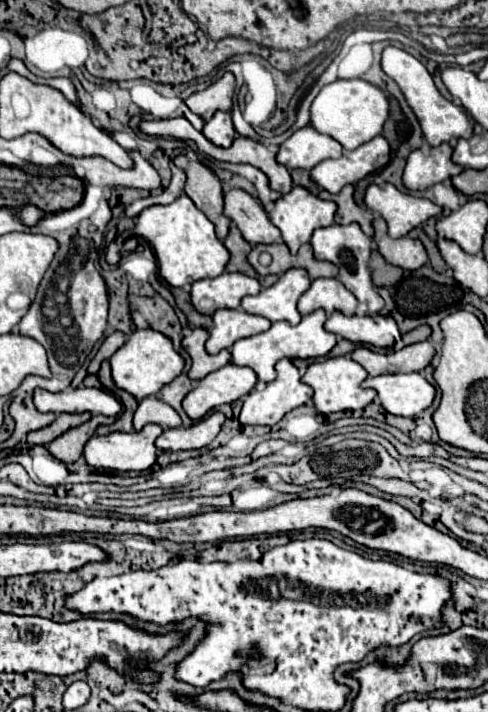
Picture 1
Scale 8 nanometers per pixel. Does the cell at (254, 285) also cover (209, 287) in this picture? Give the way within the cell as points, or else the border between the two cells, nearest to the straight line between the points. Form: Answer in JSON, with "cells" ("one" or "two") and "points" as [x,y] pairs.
{"cells":"one","points":[[230,293]]}

